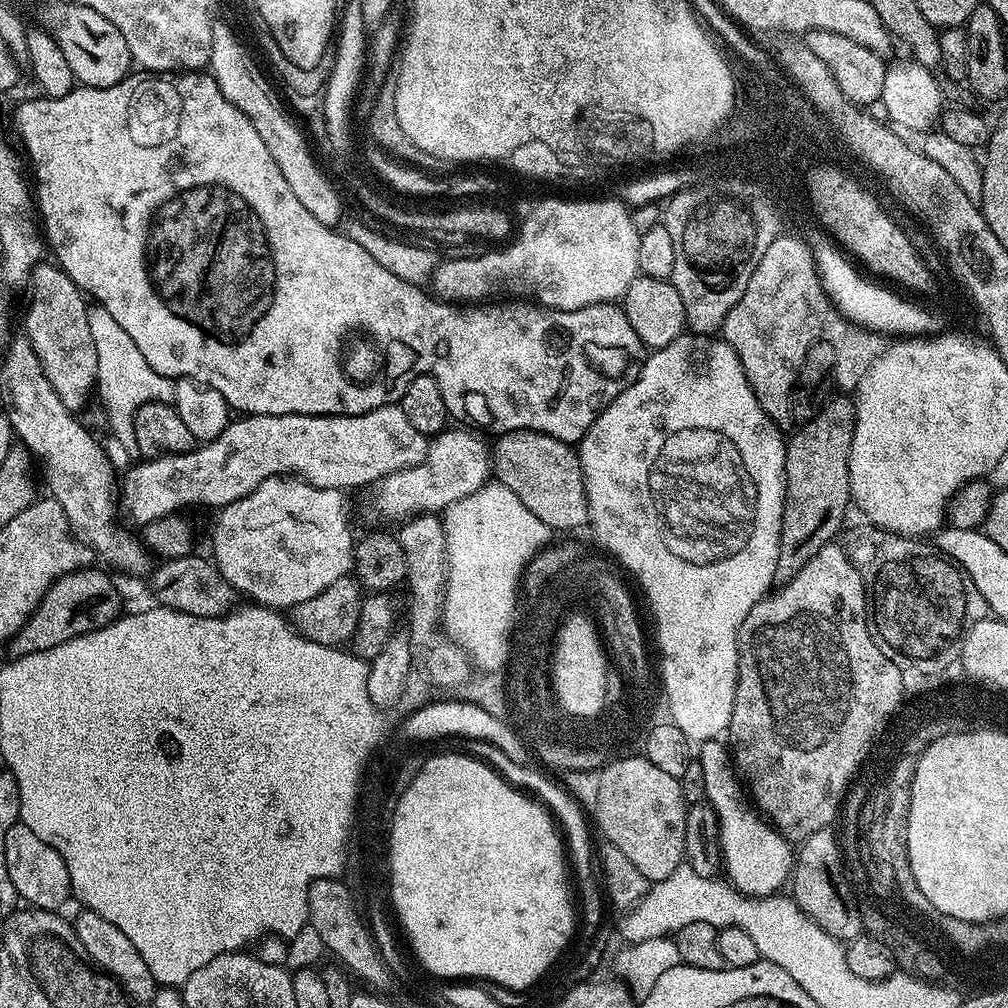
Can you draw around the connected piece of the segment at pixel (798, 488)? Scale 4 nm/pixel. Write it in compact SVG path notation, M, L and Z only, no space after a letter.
M835 400L825 406L815 420L797 427L784 449L784 509L776 567L777 585L794 578L818 550L825 548L844 520L844 500L846 504L850 496L846 479L850 404L849 401L847 404L844 400Z

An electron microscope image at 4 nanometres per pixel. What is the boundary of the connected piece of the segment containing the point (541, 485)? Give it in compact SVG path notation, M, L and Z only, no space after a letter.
M506 432L495 437L496 445L490 448L490 468L495 479L505 484L533 512L539 520L546 522L549 528L578 528L585 525L585 517L572 516L576 512L576 504L583 505L584 480L581 478L579 455L561 440L542 435L540 432Z

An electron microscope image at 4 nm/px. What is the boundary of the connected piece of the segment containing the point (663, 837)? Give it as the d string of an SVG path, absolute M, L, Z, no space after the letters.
M628 760L628 763L614 761L605 764L605 774L596 780L596 824L600 827L603 839L613 844L625 854L630 863L639 870L649 882L664 880L672 876L674 870L684 859L684 792L677 777L658 770L640 760Z

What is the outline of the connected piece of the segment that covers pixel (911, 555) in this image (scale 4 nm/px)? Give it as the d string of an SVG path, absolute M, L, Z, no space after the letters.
M876 534L880 536L864 536L861 540L856 540L852 544L852 548L847 549L848 558L856 568L856 572L862 578L862 586L864 587L864 621L868 623L868 633L874 638L874 646L878 646L878 650L882 650L882 654L886 654L886 658L890 658L901 666L913 666L920 661L921 656L932 656L932 652L936 652L936 644L950 644L948 640L953 640L955 636L959 641L963 637L969 625L978 623L985 619L986 605L984 600L978 595L973 595L973 600L968 604L968 592L970 593L969 585L966 583L966 576L963 571L951 559L945 558L943 555L935 554L931 556L928 552L911 552L907 548L907 543L901 539L893 538L888 534Z

